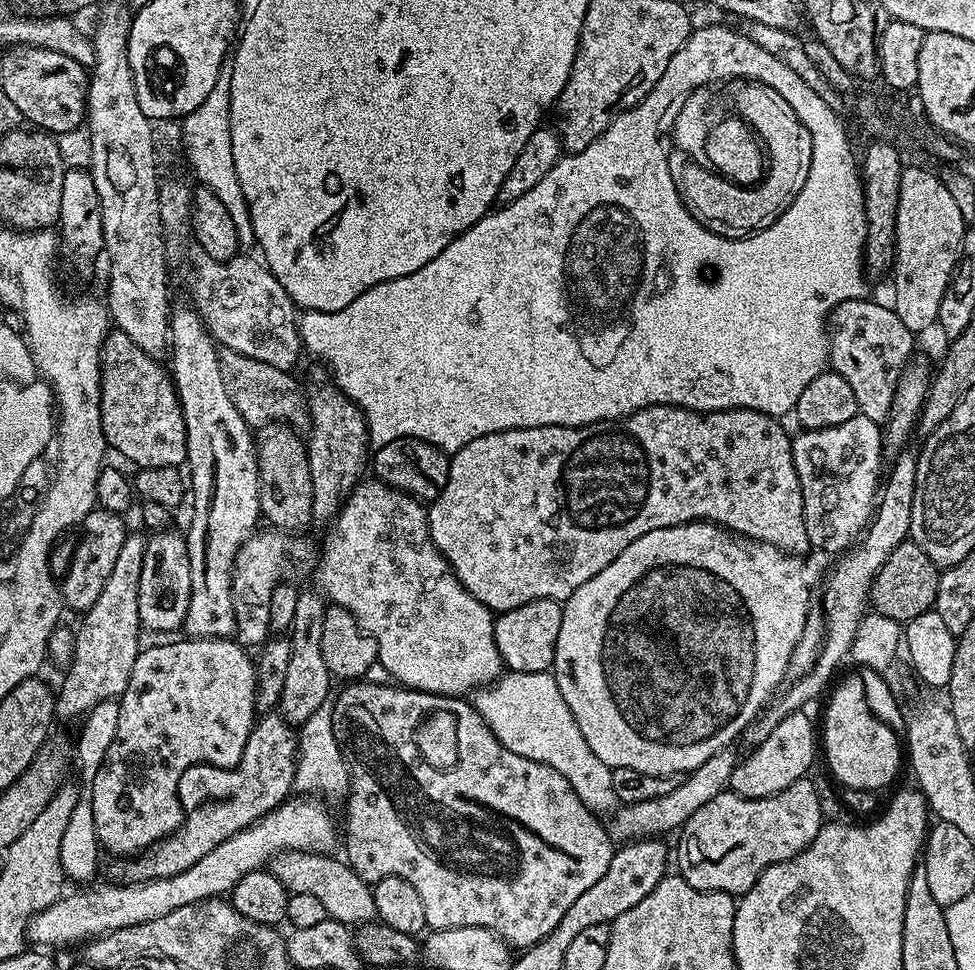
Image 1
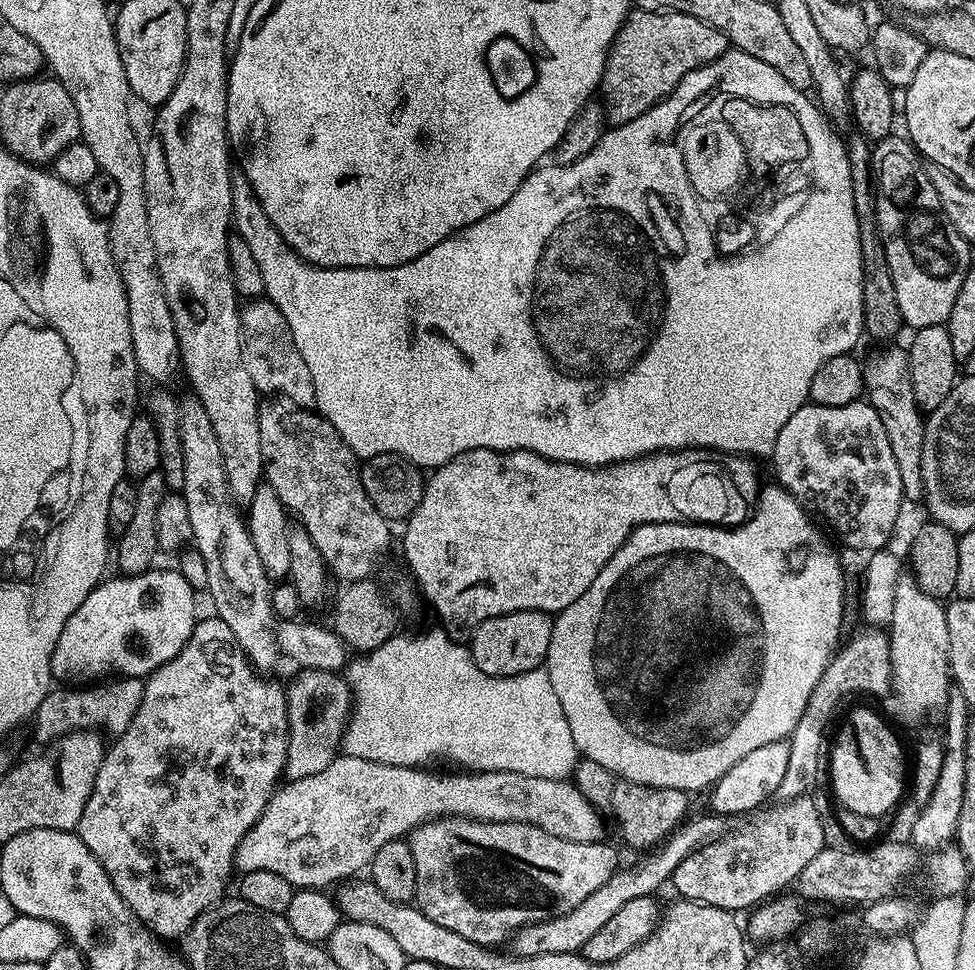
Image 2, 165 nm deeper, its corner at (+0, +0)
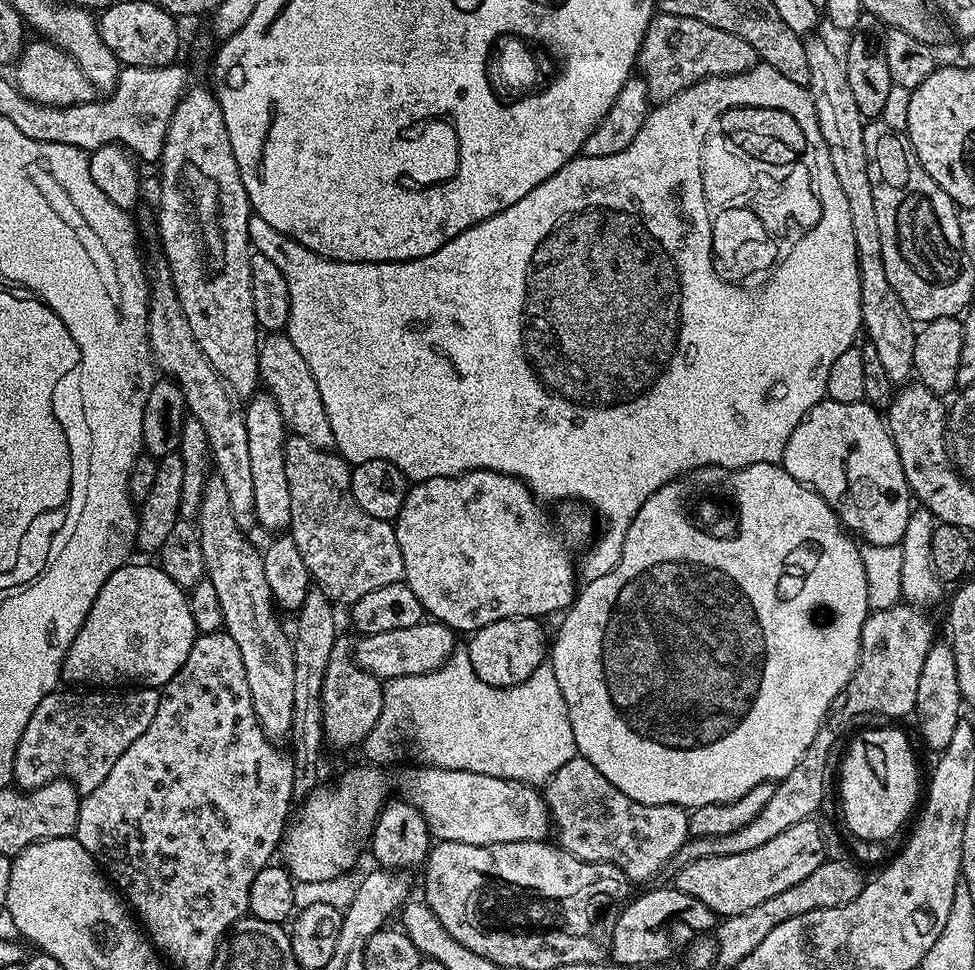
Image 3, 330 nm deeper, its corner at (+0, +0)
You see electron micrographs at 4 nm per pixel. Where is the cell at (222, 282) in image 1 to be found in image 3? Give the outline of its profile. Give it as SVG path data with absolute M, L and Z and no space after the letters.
M269 335L260 345L260 375L267 389L278 402L282 410L284 427L298 438L304 438L310 446L328 450L336 443L334 430L330 430L330 418L326 418L326 406L318 394L318 386L306 366L306 360L294 346L294 342L283 335Z

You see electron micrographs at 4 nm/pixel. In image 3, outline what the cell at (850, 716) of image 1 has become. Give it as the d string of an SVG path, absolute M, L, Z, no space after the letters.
M868 728L848 744L848 753L840 764L840 804L844 807L844 824L852 836L863 840L888 842L888 839L908 820L922 796L922 776L916 769L912 744L900 728Z

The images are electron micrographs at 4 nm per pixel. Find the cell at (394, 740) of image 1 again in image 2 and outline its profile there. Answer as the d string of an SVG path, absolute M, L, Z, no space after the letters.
M446 816L425 820L424 823L417 825L407 837L406 843L416 863L416 900L420 911L426 914L426 918L430 918L430 922L438 922L438 926L446 926L446 930L453 932L461 941L473 940L485 946L496 946L496 943L504 935L507 937L529 924L536 924L555 916L566 915L568 911L574 910L584 899L589 898L590 894L603 887L607 880L618 871L616 852L610 845L604 844L605 842L593 842L591 844L570 842L566 838L558 838L533 824L489 824L474 819L469 819L466 822L463 816Z

